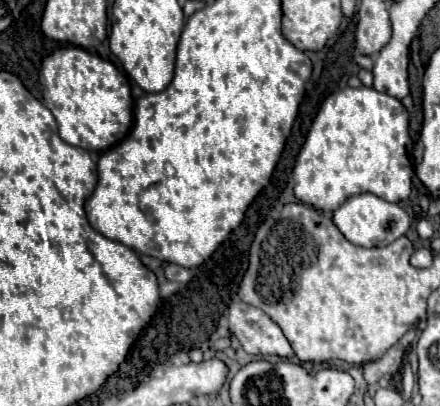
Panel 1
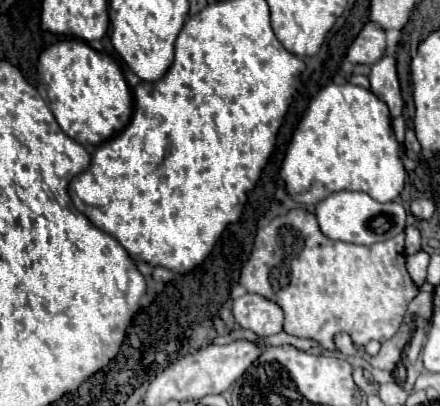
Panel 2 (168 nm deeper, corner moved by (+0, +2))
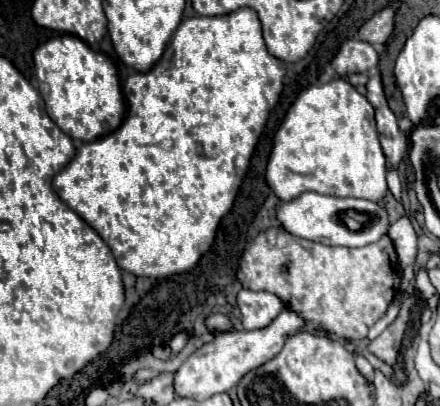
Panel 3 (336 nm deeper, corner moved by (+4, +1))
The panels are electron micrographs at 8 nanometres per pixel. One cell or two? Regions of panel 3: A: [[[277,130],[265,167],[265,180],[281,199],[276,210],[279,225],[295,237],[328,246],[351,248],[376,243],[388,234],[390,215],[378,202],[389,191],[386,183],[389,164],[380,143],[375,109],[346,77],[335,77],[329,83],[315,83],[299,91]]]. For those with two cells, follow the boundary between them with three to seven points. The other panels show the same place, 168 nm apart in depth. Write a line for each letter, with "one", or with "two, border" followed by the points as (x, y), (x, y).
A: two, border (281, 202), (307, 190), (334, 196), (366, 198), (377, 202)

